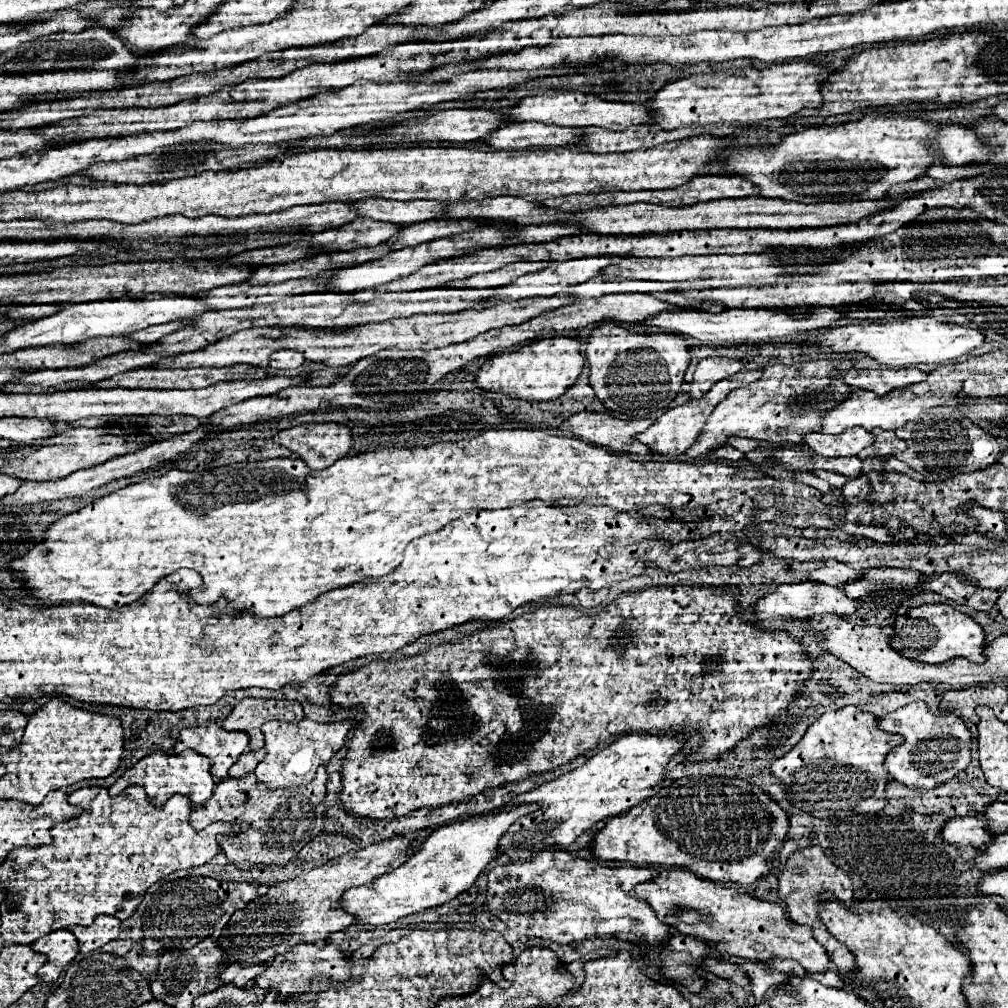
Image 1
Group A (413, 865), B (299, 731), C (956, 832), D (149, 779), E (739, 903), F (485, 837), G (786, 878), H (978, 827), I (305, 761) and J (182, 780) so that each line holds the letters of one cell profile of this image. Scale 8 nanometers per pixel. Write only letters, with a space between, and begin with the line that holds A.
A F
B I
C H
D J
E
G

